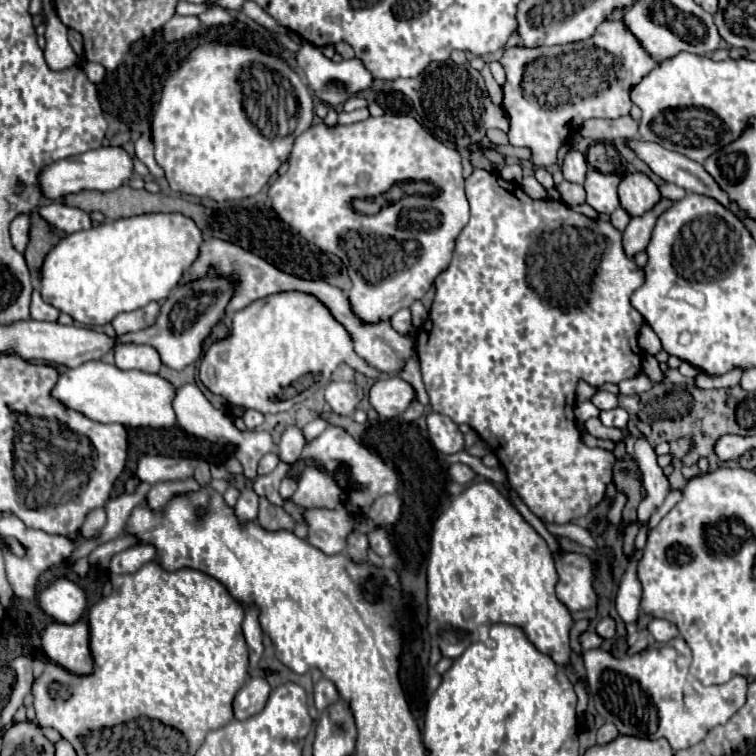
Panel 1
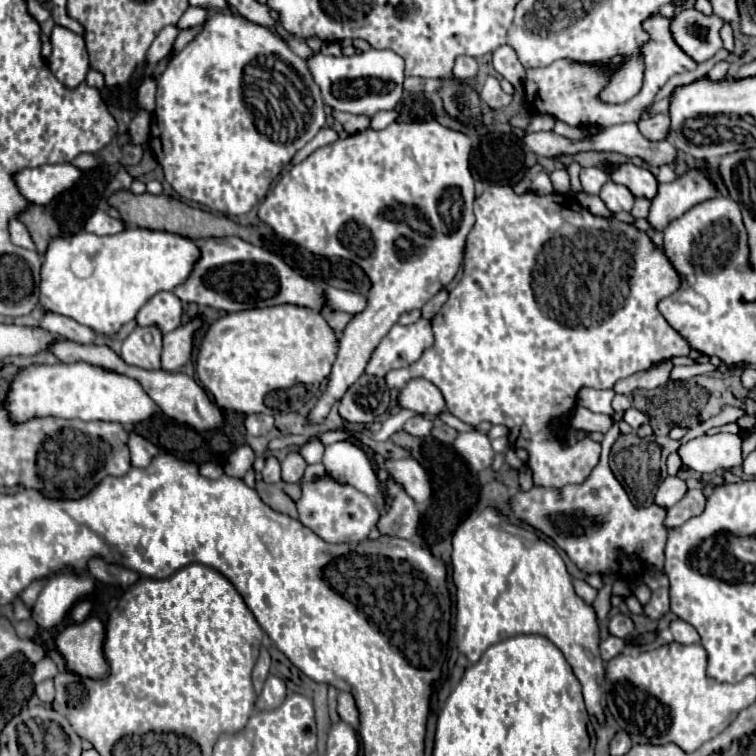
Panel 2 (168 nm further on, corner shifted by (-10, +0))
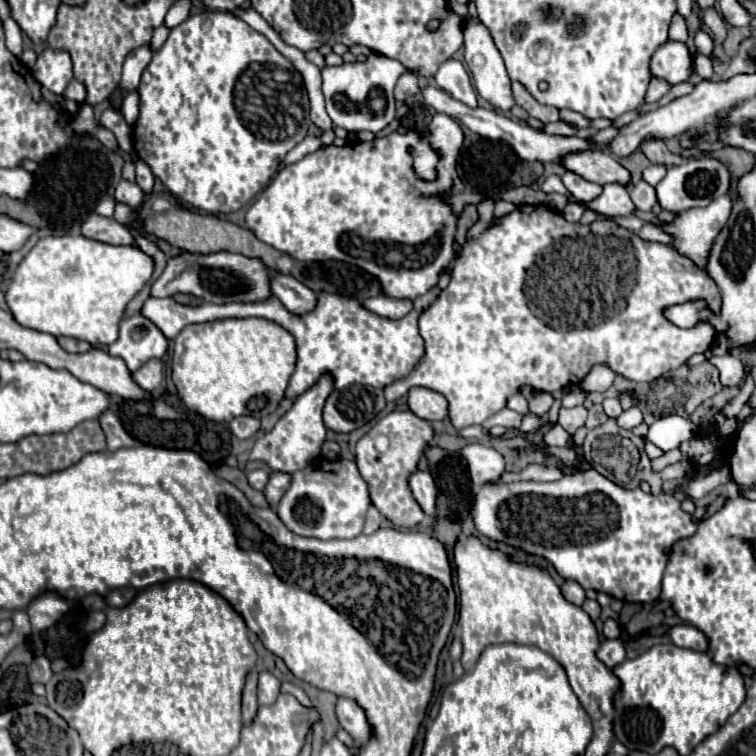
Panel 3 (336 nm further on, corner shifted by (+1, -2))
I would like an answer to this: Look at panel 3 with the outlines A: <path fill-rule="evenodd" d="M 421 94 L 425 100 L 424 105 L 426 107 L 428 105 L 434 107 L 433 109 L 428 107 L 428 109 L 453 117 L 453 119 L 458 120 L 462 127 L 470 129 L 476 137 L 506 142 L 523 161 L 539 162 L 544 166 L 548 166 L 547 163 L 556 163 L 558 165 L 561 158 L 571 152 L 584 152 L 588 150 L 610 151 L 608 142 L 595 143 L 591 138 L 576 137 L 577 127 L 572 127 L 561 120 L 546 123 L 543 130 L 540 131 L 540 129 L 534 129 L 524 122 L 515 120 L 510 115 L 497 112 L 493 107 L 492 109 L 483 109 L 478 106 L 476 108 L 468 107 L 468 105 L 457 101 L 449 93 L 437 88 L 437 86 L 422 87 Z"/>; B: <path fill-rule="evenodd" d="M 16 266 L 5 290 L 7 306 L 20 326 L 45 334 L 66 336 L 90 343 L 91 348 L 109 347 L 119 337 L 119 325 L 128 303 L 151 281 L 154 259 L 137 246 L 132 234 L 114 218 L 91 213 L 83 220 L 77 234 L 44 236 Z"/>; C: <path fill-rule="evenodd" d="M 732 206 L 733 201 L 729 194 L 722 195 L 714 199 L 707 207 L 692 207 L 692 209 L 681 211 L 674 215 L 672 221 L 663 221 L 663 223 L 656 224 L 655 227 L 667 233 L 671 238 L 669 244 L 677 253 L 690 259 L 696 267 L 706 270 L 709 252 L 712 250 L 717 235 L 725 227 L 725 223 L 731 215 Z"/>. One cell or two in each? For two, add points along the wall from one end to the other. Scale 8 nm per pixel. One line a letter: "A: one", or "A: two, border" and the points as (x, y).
A: two, border (543, 130), (554, 134), (574, 136)
B: two, border (78, 233), (110, 244), (136, 245)
C: one

